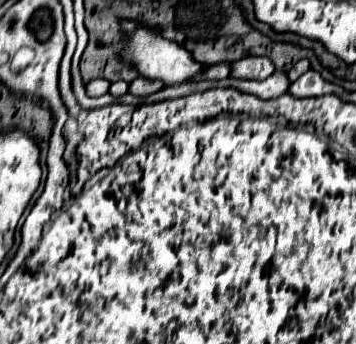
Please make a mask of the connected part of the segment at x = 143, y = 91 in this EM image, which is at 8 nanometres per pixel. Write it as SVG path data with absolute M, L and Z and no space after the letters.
M136 77L130 87L128 87L128 93L130 95L136 95L136 97L146 97L158 89L162 89L164 85L160 81L148 81L148 79L142 79L142 77Z

